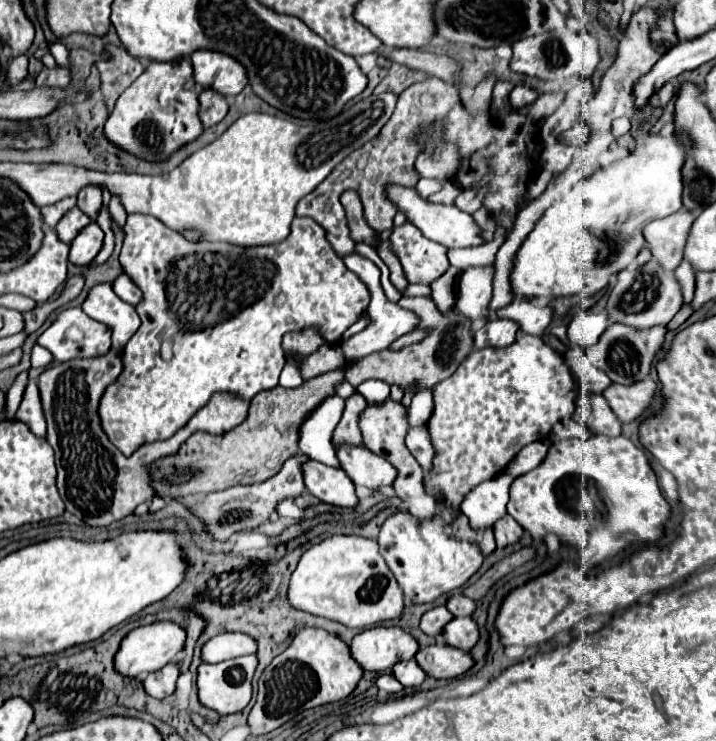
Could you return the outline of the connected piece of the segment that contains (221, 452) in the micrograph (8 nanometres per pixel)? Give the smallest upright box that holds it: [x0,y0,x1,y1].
[149,366,345,500]

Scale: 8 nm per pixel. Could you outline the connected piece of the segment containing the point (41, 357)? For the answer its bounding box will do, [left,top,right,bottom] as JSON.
[31,344,53,368]

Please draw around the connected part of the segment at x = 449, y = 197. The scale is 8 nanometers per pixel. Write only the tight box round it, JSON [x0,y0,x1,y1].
[427,180,461,206]

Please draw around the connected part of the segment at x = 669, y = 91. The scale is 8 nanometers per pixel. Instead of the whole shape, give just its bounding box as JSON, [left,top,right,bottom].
[649,83,676,108]

